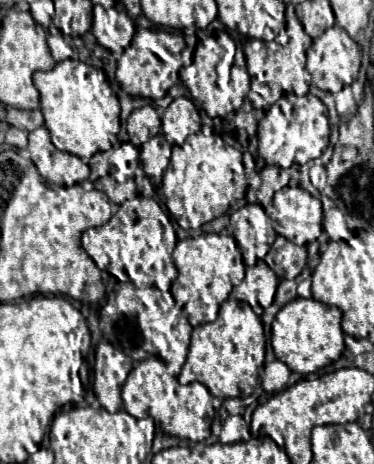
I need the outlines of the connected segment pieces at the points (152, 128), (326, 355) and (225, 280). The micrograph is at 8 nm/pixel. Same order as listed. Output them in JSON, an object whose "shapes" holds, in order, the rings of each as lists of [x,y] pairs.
{"shapes":[[[[152,106],[138,108],[130,114],[126,130],[128,130],[130,142],[134,146],[142,146],[146,140],[150,140],[160,132],[160,116]]],[[[296,298],[288,302],[272,322],[270,342],[278,360],[292,372],[312,374],[330,362],[336,362],[344,352],[344,332],[340,328],[342,312],[336,306],[326,306],[314,298]]],[[[214,232],[202,234],[198,238],[186,238],[176,244],[172,258],[178,270],[178,276],[171,287],[176,305],[186,312],[188,320],[192,320],[192,326],[216,320],[218,308],[228,298],[233,284],[240,283],[245,277],[245,264],[235,239]]]]}

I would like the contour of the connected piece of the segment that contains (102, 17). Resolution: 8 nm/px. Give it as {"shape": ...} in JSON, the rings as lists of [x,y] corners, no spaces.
{"shape":[[[116,4],[108,10],[94,6],[92,32],[100,46],[108,48],[116,58],[120,58],[122,52],[130,46],[136,26],[122,4]]]}

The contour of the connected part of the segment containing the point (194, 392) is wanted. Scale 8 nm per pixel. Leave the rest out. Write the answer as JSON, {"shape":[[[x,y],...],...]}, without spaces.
{"shape":[[[148,356],[146,360],[138,362],[132,368],[122,386],[122,400],[124,400],[124,410],[128,414],[132,414],[134,418],[150,416],[156,428],[170,436],[188,438],[192,442],[202,442],[210,436],[214,408],[210,402],[212,394],[208,392],[208,388],[200,382],[182,386],[174,376],[166,372],[166,364],[156,356]]]}

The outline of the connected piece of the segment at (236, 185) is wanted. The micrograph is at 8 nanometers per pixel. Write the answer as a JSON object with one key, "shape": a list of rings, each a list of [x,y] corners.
{"shape":[[[199,131],[190,135],[183,145],[173,146],[170,168],[164,172],[160,188],[166,196],[166,208],[170,217],[184,230],[199,229],[206,222],[226,214],[230,204],[236,204],[244,198],[248,180],[242,154],[232,146],[224,144],[220,134],[205,136]]]}

